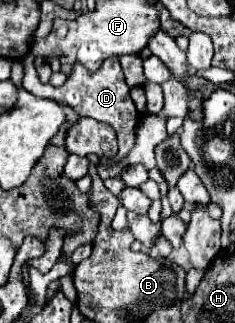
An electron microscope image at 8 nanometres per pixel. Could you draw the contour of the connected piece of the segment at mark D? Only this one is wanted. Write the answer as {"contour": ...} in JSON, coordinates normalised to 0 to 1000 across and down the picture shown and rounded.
{"contour":[[[115,164],[98,183],[89,183],[89,201],[98,201],[98,269],[123,276],[140,294],[157,300],[200,300],[200,307],[234,307],[234,313],[260,313],[260,319],[285,319],[294,331],[311,331],[328,344],[328,356],[345,362],[396,362],[413,375],[438,375],[438,381],[464,381],[489,412],[498,412],[498,437],[506,437],[506,467],[498,480],[481,486],[430,486],[421,505],[455,511],[455,517],[481,517],[498,505],[515,505],[523,486],[549,480],[549,467],[566,461],[574,449],[574,418],[583,418],[583,393],[600,381],[591,368],[591,344],[566,319],[566,307],[549,300],[549,263],[532,257],[532,232],[523,232],[523,214],[506,201],[506,183],[498,176],[464,176],[447,183],[447,195],[404,220],[370,220],[362,207],[345,201],[311,201],[311,220],[285,245],[285,257],[268,269],[226,269],[226,263],[183,263],[157,238],[157,220],[140,207],[140,170]]]}

